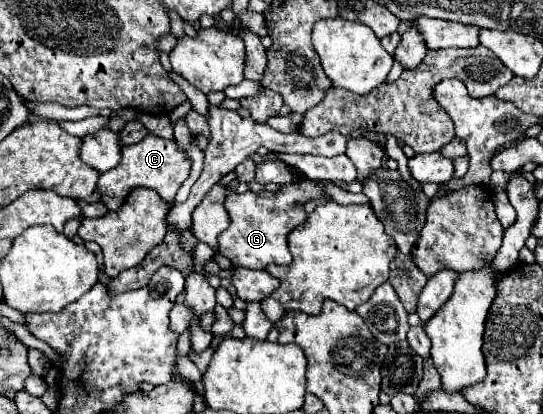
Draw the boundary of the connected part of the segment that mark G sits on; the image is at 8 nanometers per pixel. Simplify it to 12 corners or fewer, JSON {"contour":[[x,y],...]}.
{"contour":[[313,180],[273,196],[229,190],[231,224],[219,252],[235,268],[291,264],[287,236],[305,202],[327,196]]}

